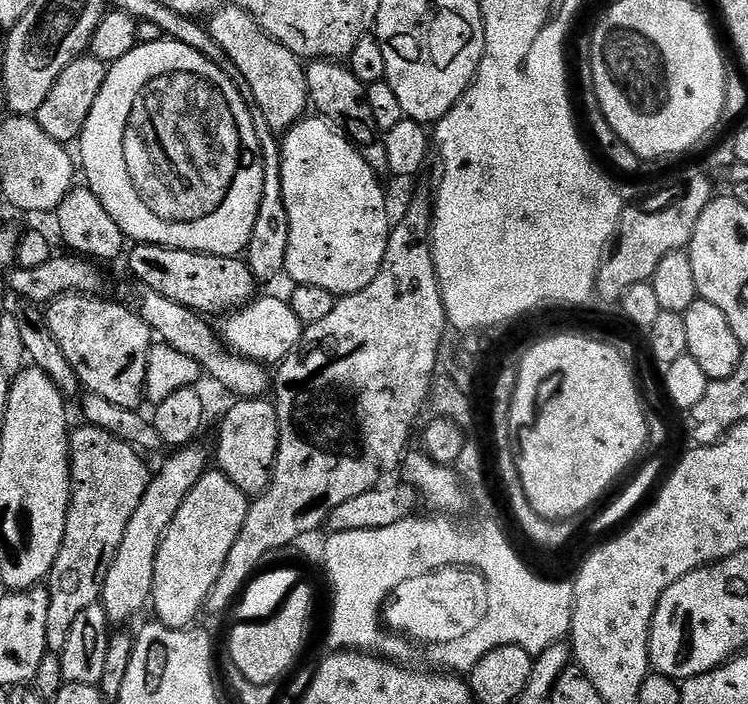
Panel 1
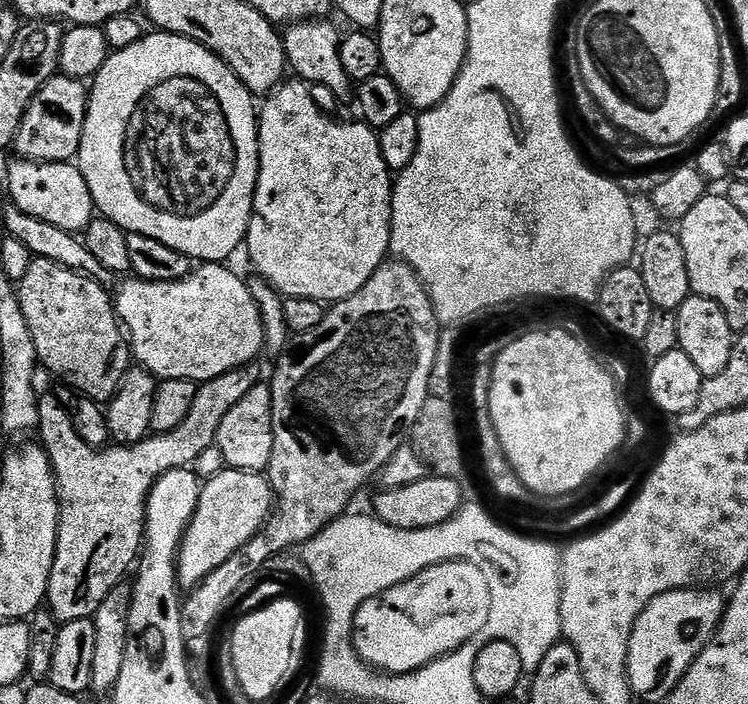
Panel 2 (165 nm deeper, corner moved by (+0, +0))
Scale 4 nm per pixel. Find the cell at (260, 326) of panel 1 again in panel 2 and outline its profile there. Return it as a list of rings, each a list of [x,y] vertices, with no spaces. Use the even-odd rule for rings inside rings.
[[[205,263],[193,269],[188,277],[175,282],[152,282],[151,280],[128,278],[132,280],[126,281],[119,288],[118,294],[115,293],[114,303],[116,306],[116,315],[120,317],[120,321],[129,337],[129,344],[132,345],[133,359],[157,379],[173,380],[174,378],[182,378],[184,381],[194,381],[197,384],[201,384],[210,378],[218,378],[218,374],[226,374],[235,368],[251,365],[253,363],[252,359],[254,359],[259,352],[262,352],[264,348],[264,327],[262,326],[262,318],[260,317],[258,306],[250,294],[247,283],[245,283],[243,279],[240,281],[230,269],[224,267],[228,266],[225,266],[223,263]]]

